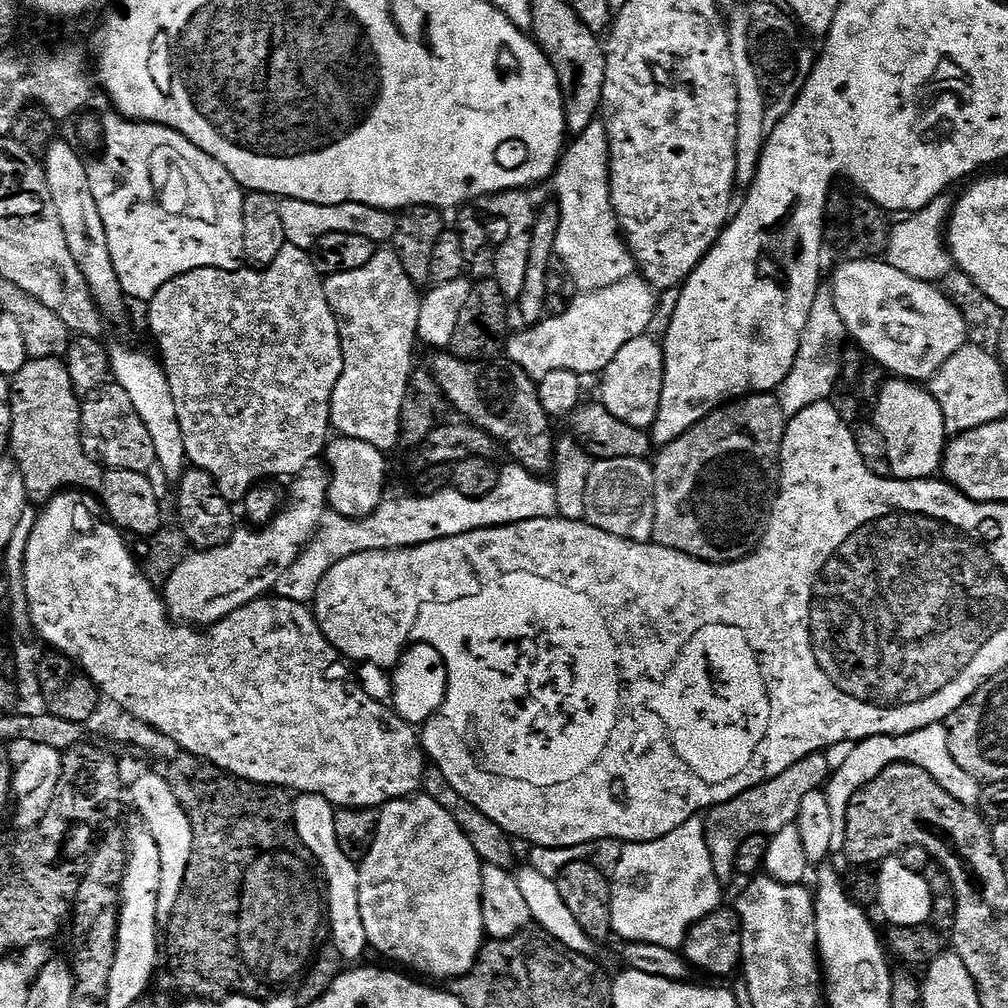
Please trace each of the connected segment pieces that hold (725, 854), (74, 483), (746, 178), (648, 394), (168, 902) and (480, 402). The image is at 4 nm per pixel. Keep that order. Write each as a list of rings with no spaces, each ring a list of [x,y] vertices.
[[[824,752],[810,754],[802,758],[802,762],[794,762],[790,770],[770,778],[765,784],[748,788],[730,802],[708,809],[703,817],[706,846],[712,855],[714,874],[721,882],[728,882],[731,878],[732,871],[736,868],[736,855],[751,836],[771,838],[783,827],[795,825],[798,810],[802,810],[802,801],[808,795],[821,791],[829,781],[830,766],[828,768],[826,757]]]
[[[29,359],[18,374],[10,380],[10,399],[12,402],[12,434],[10,452],[24,475],[26,490],[31,503],[42,504],[50,500],[57,492],[65,490],[81,490],[85,488],[100,499],[105,508],[107,519],[120,529],[121,533],[133,532],[136,538],[147,538],[159,532],[160,500],[156,497],[156,488],[148,481],[149,477],[134,472],[117,472],[101,466],[84,453],[84,443],[80,440],[80,406],[81,397],[70,382],[68,367],[63,359],[33,360]]]
[[[733,9],[727,19],[726,29],[730,42],[731,62],[734,65],[734,86],[738,97],[738,142],[736,143],[736,188],[747,190],[752,187],[754,178],[758,174],[760,156],[764,153],[764,141],[770,128],[766,122],[768,100],[758,82],[757,72],[754,70],[749,56],[749,16],[747,9]]]
[[[645,334],[626,342],[618,354],[609,362],[602,373],[604,385],[600,388],[599,399],[614,418],[635,428],[651,429],[662,402],[662,382],[664,381],[664,349]]]
[[[142,775],[133,779],[130,784],[132,804],[140,811],[139,819],[154,834],[154,842],[158,844],[161,874],[158,878],[158,904],[156,915],[167,918],[172,915],[174,906],[182,894],[182,886],[186,878],[186,866],[190,866],[192,853],[192,820],[182,810],[178,798],[174,798],[174,790],[170,790],[167,779],[163,775]]]
[[[448,350],[437,351],[433,356],[436,357],[430,365],[432,377],[442,386],[442,394],[453,413],[461,412],[467,423],[486,430],[527,472],[548,474],[553,471],[554,436],[548,433],[550,418],[540,401],[537,381],[513,363],[509,363],[508,368],[503,368],[500,362],[488,362],[481,367],[470,360],[459,360]]]

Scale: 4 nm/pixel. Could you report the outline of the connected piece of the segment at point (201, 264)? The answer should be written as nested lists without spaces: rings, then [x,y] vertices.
[[[119,114],[111,115],[105,115],[102,120],[104,139],[100,160],[89,163],[87,169],[90,194],[98,204],[102,226],[106,226],[110,258],[125,297],[133,296],[147,302],[159,288],[166,286],[166,282],[199,268],[239,269],[242,240],[234,231],[231,210],[224,208],[228,196],[216,188],[216,180],[211,176],[213,165],[208,157],[172,128],[126,120]]]

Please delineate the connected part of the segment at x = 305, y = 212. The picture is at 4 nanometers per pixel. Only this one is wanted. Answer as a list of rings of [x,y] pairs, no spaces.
[[[287,198],[281,199],[279,205],[285,241],[305,250],[315,249],[319,240],[326,238],[326,234],[359,234],[362,238],[370,238],[370,242],[377,246],[387,245],[396,236],[397,217],[382,208],[362,206],[358,202],[326,206]]]

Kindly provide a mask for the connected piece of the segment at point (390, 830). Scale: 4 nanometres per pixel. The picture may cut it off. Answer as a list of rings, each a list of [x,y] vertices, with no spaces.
[[[417,794],[407,800],[392,800],[391,803],[379,809],[378,813],[379,820],[377,822],[376,836],[373,838],[372,845],[364,860],[361,860],[358,864],[360,870],[362,926],[366,926],[368,943],[373,949],[377,948],[382,955],[389,956],[390,959],[397,960],[400,964],[405,964],[405,966],[400,965],[405,969],[413,968],[413,970],[408,970],[411,970],[413,973],[421,972],[421,974],[416,973],[421,977],[431,978],[436,982],[444,982],[440,980],[454,982],[460,976],[465,976],[472,969],[474,962],[480,957],[481,948],[486,943],[482,906],[482,876],[485,865],[478,858],[474,846],[470,846],[470,838],[466,838],[466,834],[462,834],[458,822],[454,822],[454,818],[450,818],[450,814],[446,814],[446,810],[442,810],[442,806],[438,806],[438,802],[434,802],[434,798]]]

